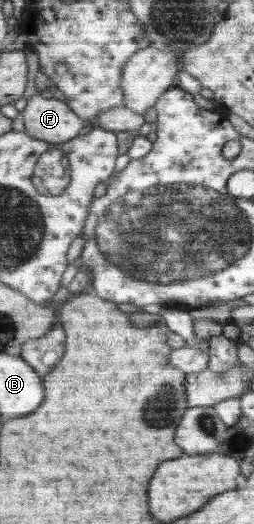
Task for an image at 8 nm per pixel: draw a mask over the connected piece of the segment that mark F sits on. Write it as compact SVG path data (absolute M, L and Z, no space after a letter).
M40 93L27 99L20 117L28 135L55 145L79 138L90 124L89 119L81 118L68 107L64 97L48 99L48 95Z

